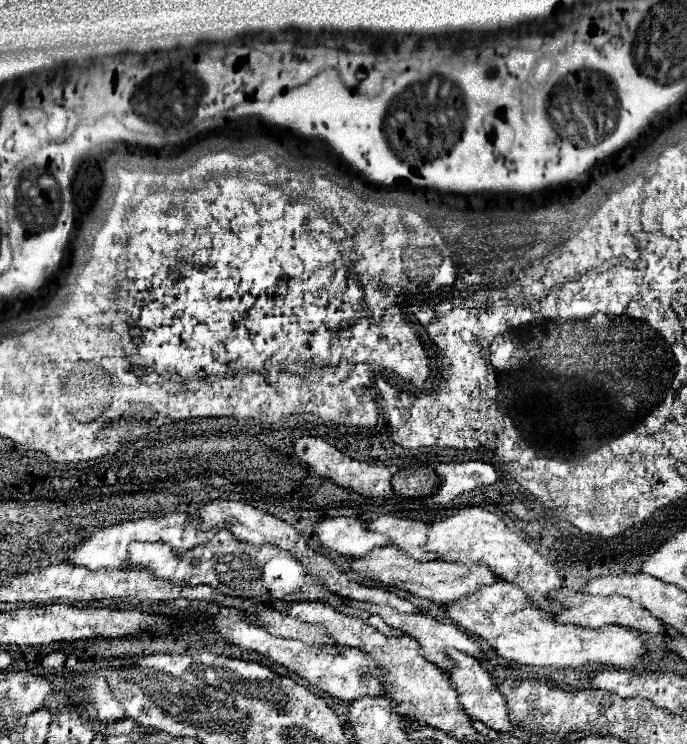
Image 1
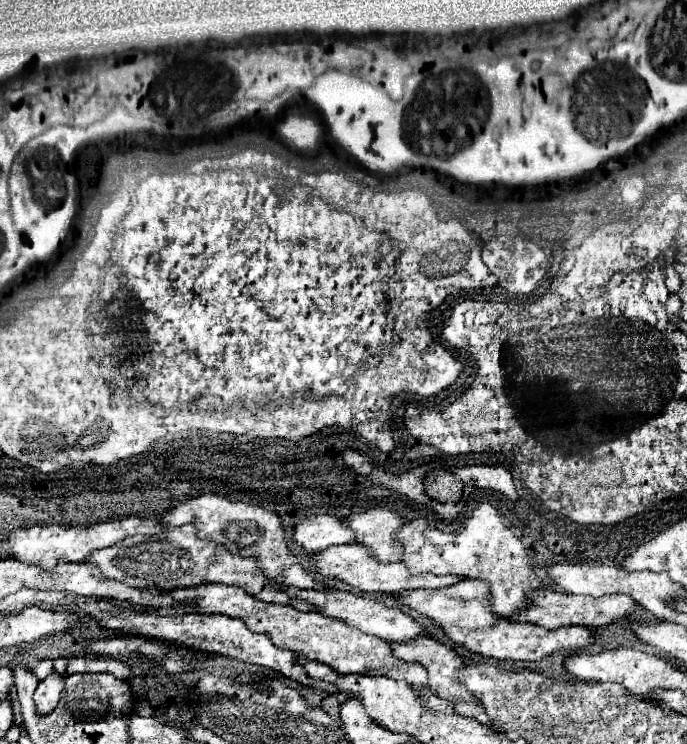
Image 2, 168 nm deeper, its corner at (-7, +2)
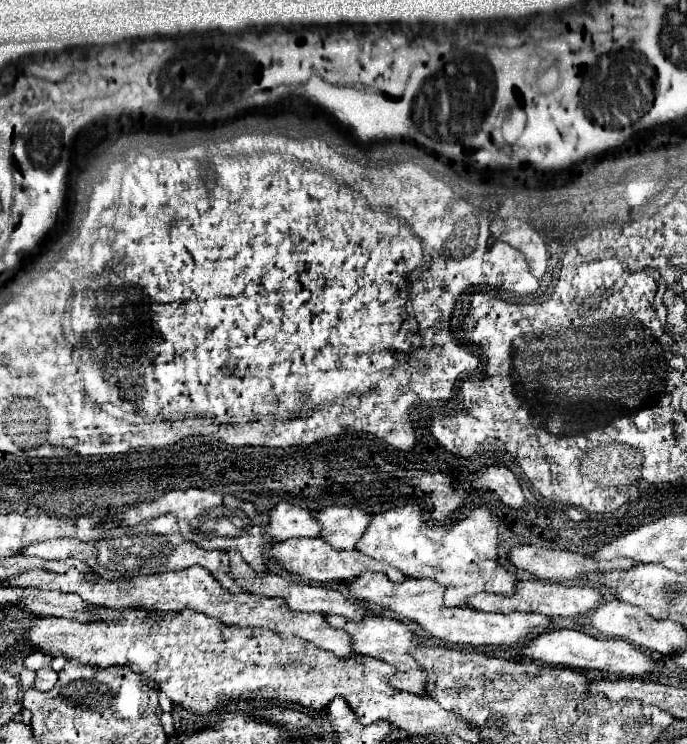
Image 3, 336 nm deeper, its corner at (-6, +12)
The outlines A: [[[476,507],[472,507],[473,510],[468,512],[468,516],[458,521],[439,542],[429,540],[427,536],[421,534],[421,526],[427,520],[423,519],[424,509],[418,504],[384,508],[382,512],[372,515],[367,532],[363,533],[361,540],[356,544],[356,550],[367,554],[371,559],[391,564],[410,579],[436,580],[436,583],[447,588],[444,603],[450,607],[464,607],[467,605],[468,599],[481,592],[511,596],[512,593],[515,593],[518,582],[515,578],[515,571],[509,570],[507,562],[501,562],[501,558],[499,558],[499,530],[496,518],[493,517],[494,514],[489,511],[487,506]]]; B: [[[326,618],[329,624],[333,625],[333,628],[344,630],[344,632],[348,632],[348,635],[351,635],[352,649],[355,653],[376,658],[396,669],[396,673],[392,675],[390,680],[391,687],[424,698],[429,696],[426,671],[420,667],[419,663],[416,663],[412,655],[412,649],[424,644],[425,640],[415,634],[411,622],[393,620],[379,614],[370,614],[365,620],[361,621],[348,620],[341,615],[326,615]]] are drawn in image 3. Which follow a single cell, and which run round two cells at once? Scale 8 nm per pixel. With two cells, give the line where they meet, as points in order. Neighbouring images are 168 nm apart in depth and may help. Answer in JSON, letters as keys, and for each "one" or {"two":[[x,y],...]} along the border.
{"A":"one","B":"one"}

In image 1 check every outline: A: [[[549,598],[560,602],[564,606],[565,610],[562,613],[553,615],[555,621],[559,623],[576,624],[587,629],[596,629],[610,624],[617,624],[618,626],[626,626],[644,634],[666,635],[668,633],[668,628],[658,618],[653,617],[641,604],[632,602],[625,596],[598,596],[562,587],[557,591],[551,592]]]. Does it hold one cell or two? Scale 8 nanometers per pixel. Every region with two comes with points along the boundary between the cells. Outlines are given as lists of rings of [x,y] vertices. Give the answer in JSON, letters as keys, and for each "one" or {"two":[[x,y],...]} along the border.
{"A":"one"}

